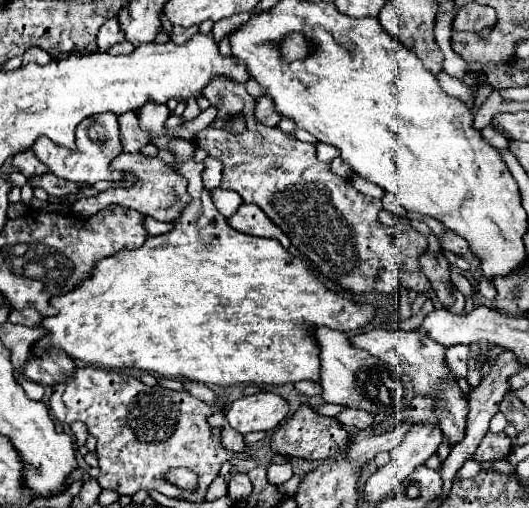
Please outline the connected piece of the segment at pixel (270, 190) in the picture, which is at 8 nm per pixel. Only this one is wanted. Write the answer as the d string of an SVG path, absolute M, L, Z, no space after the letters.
M215 78L207 84L203 96L217 108L217 120L227 118L233 112L245 114L247 118L247 130L245 134L239 136L215 128L205 128L197 134L197 146L205 148L209 156L219 158L223 162L221 188L237 192L243 198L243 202L257 204L291 238L293 246L301 250L319 268L319 272L325 278L331 278L333 282L341 284L345 290L351 290L355 294L363 294L363 292L393 294L399 290L401 284L397 280L397 272L419 270L419 254L427 250L427 238L409 224L401 224L401 228L383 226L377 220L381 202L377 202L377 198L359 194L349 180L335 176L329 170L329 164L319 162L315 156L315 144L301 142L293 134L285 134L279 128L269 128L263 126L261 122L255 122L253 116L255 96L247 94L245 86L229 82L227 78Z

